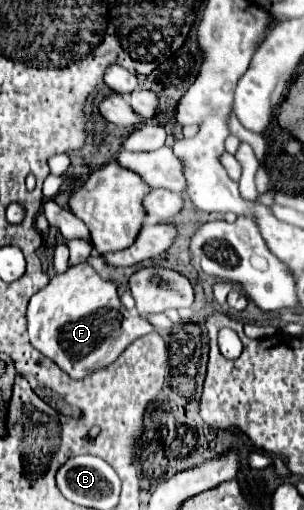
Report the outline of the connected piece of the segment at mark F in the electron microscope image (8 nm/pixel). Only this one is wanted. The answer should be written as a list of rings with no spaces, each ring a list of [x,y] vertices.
[[[88,263],[54,275],[50,283],[30,299],[26,319],[30,343],[72,379],[82,379],[110,365],[134,339],[154,331],[144,317],[124,309],[116,285],[102,279]]]

